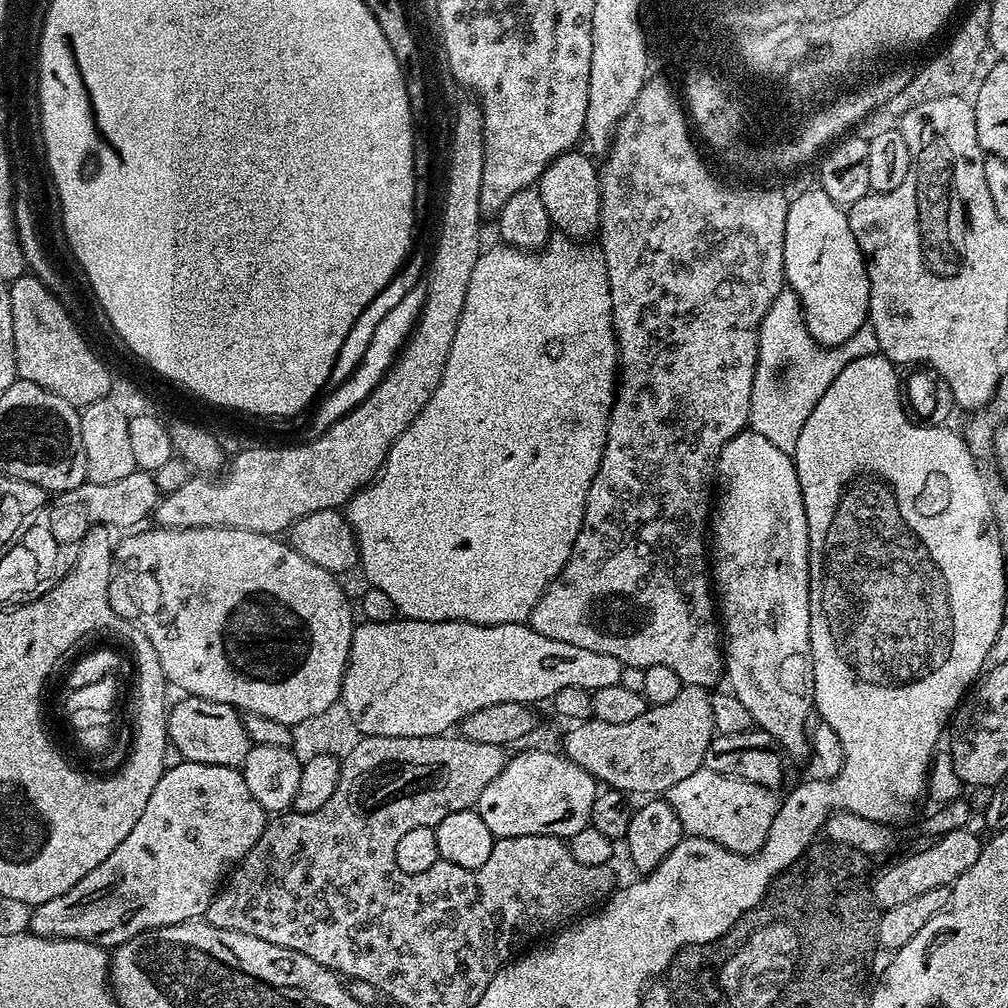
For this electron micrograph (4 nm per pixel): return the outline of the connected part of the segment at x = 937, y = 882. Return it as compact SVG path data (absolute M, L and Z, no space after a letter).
M959 828L950 834L941 836L931 841L929 848L920 848L912 855L912 860L892 868L887 875L880 877L877 884L877 895L884 904L900 903L914 896L916 892L926 894L926 890L934 890L938 886L951 886L974 862L978 862L978 854L982 847L982 840L968 828Z

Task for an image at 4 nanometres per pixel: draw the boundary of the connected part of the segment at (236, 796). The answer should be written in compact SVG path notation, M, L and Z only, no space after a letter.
M184 760L174 769L164 769L162 778L158 778L158 786L154 786L154 794L150 794L150 802L146 802L146 810L142 810L142 818L138 818L138 822L134 822L134 830L130 830L130 834L114 850L114 854L110 854L110 858L106 858L106 862L94 866L94 870L90 870L90 874L86 874L86 878L82 878L82 882L78 882L73 888L66 890L66 894L62 894L58 898L50 898L50 902L35 905L31 909L32 917L26 924L27 931L31 932L33 936L62 940L85 940L105 950L114 950L119 944L125 944L127 940L132 940L143 932L174 926L187 920L201 919L207 913L210 902L216 896L222 881L239 864L241 858L252 849L254 842L258 842L265 823L264 808L258 806L258 802L254 802L249 788L246 787L244 773L240 768L227 768L226 766L199 764L193 760Z

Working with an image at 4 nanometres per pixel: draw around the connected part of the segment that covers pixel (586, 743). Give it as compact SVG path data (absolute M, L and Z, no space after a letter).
M685 684L671 702L651 705L634 722L611 724L589 718L569 728L563 755L595 776L601 785L625 794L666 794L682 778L690 778L704 767L706 746L717 735L709 689L693 684Z

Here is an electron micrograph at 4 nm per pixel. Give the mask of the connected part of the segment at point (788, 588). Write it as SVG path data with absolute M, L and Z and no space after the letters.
M751 430L739 432L738 435L730 438L730 442L726 442L726 446L722 446L722 454L720 461L716 464L715 483L718 485L718 495L714 500L714 511L710 516L710 576L714 581L714 592L718 597L718 612L722 617L722 636L726 643L723 645L724 666L726 669L726 680L729 680L730 691L732 695L738 698L738 702L742 702L742 706L746 706L746 710L750 710L752 715L752 723L761 733L769 732L786 751L792 756L807 757L810 752L810 736L804 731L806 726L806 716L814 711L814 666L812 665L812 647L810 646L810 590L808 589L808 527L806 526L806 510L802 502L802 490L798 482L798 474L796 473L796 461L789 453L778 450L778 446L774 446L774 442L770 442L770 438L762 438L762 434Z

